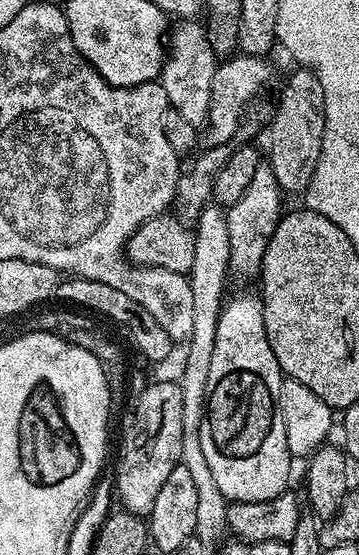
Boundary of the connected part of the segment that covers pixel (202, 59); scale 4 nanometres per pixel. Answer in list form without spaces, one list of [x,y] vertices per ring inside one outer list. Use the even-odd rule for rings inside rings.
[[[181,19],[177,24],[177,28],[175,25],[171,29],[166,44],[164,69],[160,72],[158,83],[166,90],[171,111],[182,114],[190,126],[200,130],[208,123],[210,94],[216,77],[218,57],[210,46],[210,38],[203,23]]]

